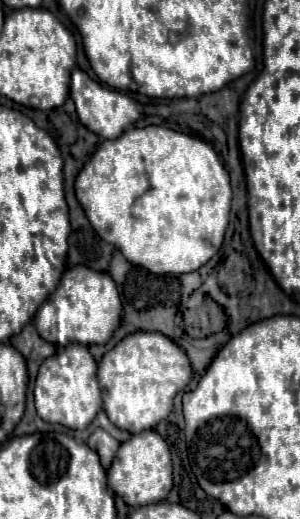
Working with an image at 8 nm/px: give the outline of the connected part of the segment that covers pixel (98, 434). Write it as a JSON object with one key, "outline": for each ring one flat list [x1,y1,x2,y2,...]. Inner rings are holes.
{"outline":[[95,429,93,435,89,437,87,445,97,451,97,455,99,455,99,459,101,459,101,465,103,465,105,469,109,469,115,453,117,453,117,449,119,449,119,441,113,439,107,431]]}

